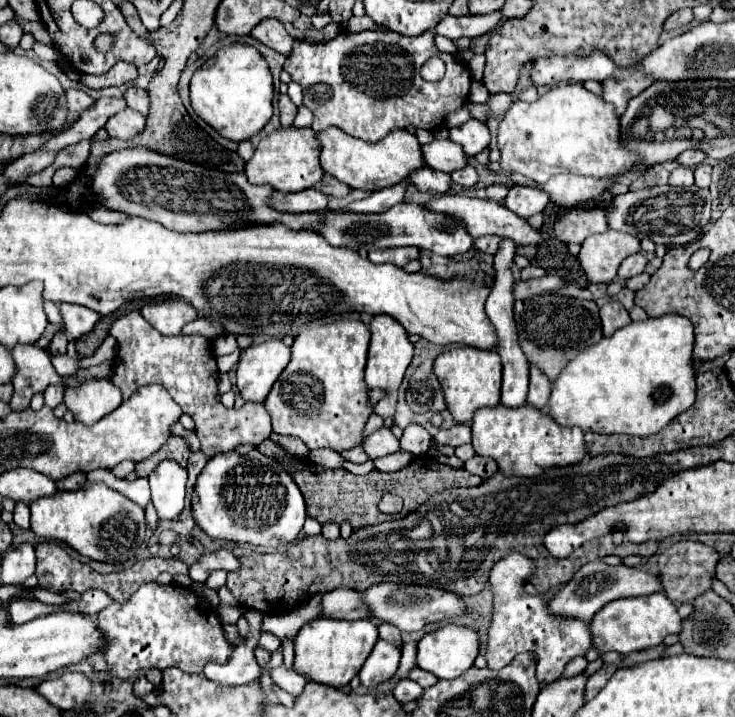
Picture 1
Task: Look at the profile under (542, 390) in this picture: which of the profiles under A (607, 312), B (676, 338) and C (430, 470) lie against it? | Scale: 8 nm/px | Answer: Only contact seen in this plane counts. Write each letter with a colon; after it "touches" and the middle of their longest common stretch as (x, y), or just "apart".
A: apart
B: touches (550, 393)
C: apart

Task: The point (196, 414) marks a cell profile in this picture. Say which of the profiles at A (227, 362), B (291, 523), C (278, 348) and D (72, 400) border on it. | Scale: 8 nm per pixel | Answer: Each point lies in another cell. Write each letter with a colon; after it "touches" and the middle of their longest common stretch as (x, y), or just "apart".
A: touches (217, 364)
B: touches (222, 452)
C: touches (255, 401)
D: touches (117, 387)

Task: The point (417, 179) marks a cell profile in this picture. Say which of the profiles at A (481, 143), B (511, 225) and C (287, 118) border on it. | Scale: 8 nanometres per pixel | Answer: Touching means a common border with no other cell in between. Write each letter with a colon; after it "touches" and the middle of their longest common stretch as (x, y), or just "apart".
A: apart
B: touches (441, 194)
C: apart

